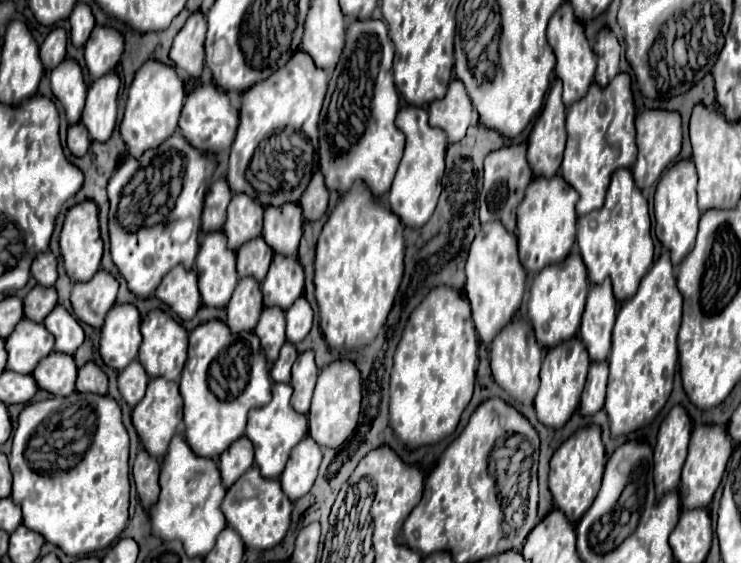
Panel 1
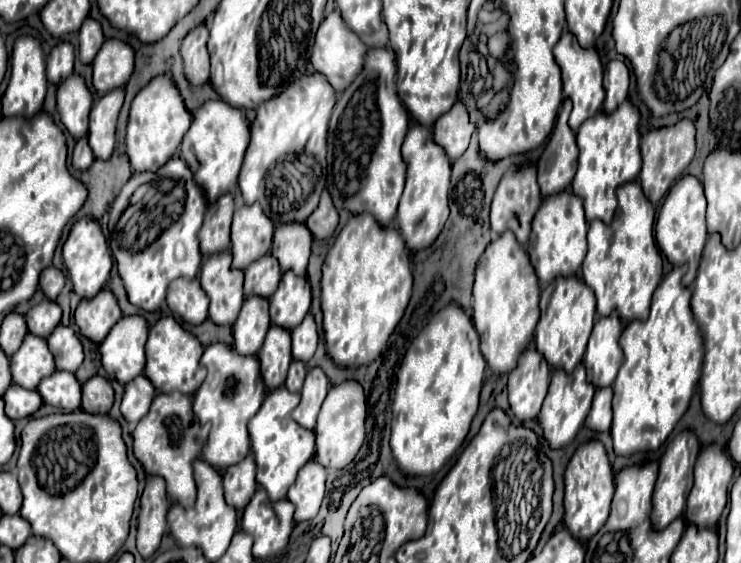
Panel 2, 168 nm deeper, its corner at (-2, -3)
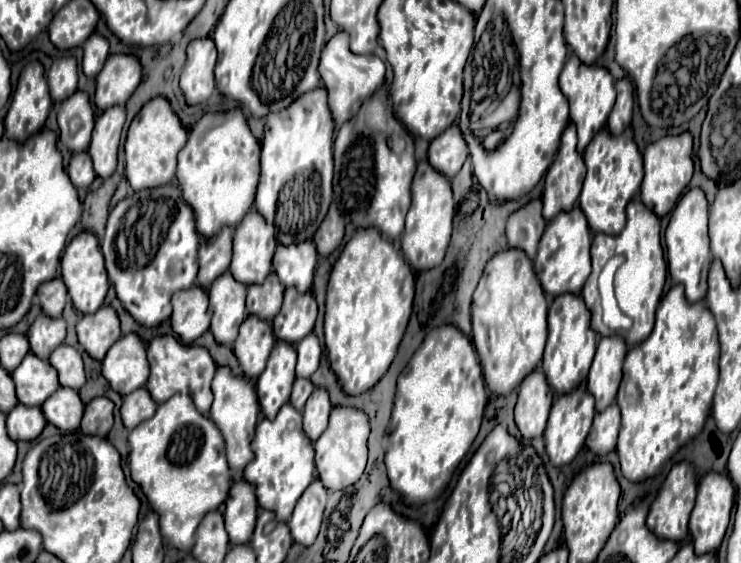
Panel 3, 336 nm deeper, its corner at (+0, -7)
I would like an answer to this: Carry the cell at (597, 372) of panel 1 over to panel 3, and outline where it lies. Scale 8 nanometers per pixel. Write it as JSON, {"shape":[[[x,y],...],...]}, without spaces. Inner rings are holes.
{"shape":[[[611,403],[607,409],[597,413],[585,445],[593,453],[599,453],[599,455],[613,451],[615,443],[617,443],[617,433],[619,433],[619,419],[621,419],[621,415],[619,415],[617,403]]]}

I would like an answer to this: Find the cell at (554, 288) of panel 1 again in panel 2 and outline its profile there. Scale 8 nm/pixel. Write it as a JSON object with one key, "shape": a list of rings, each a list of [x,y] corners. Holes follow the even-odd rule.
{"shape":[[[559,277],[541,293],[541,319],[535,331],[535,347],[551,369],[573,371],[587,349],[595,323],[595,293],[577,277]]]}

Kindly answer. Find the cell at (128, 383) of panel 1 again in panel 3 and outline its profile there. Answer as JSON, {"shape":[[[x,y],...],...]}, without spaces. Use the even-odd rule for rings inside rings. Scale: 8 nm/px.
{"shape":[[[145,387],[135,389],[133,393],[123,397],[123,407],[121,407],[121,419],[127,431],[133,431],[139,423],[145,419],[151,419],[157,409],[157,403],[151,399],[149,391]]]}

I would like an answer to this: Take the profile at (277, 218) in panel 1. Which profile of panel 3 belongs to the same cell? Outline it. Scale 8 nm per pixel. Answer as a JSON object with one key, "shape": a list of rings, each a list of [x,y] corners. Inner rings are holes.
{"shape":[[[301,241],[291,245],[277,245],[273,257],[273,269],[285,287],[293,285],[299,291],[309,291],[313,283],[317,263],[317,249],[313,241]]]}

